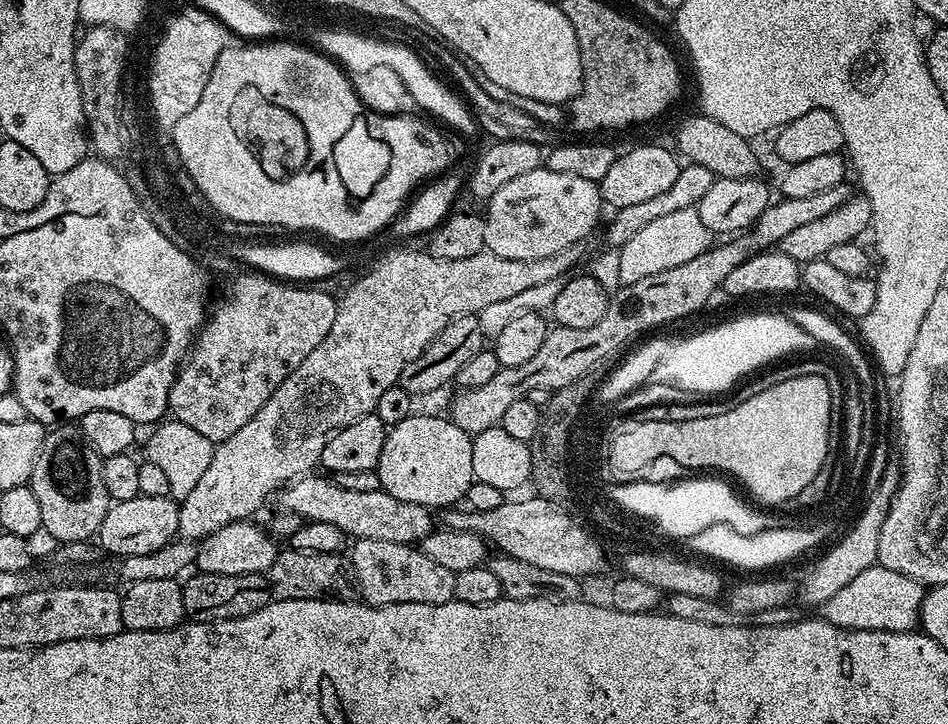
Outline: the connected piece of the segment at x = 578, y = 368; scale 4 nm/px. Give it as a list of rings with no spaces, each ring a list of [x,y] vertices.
[[[842,183],[834,186],[834,190],[814,194],[814,198],[780,198],[777,204],[776,201],[769,203],[768,209],[751,228],[735,238],[725,239],[728,240],[725,244],[713,243],[712,247],[698,254],[698,258],[690,258],[690,262],[682,262],[682,266],[674,266],[674,270],[662,270],[662,274],[650,274],[650,278],[642,278],[642,282],[620,286],[609,295],[606,314],[602,314],[602,319],[594,326],[586,326],[586,330],[553,327],[546,342],[542,342],[530,362],[522,362],[522,366],[513,368],[501,368],[494,378],[490,378],[490,382],[486,382],[486,386],[459,389],[446,411],[447,419],[469,434],[497,427],[508,407],[528,397],[530,390],[535,387],[555,392],[557,388],[570,386],[588,372],[599,369],[599,364],[607,356],[622,351],[624,344],[631,340],[639,341],[644,336],[643,332],[652,334],[656,332],[655,328],[663,324],[672,324],[675,320],[694,315],[699,308],[707,306],[708,299],[716,291],[719,293],[723,289],[726,278],[736,266],[742,265],[758,252],[775,249],[782,238],[786,238],[786,234],[792,233],[798,226],[838,210],[838,206],[848,201],[848,187],[847,183]]]

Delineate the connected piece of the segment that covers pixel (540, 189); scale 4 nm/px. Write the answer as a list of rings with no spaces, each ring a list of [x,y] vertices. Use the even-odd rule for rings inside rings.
[[[541,166],[506,182],[506,186],[487,201],[486,208],[485,249],[502,258],[533,260],[550,258],[571,244],[587,241],[592,227],[600,220],[602,201],[597,181],[578,178],[576,174],[558,174]]]

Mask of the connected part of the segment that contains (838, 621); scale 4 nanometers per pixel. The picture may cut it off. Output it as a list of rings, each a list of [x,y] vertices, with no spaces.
[[[873,566],[826,601],[822,605],[822,616],[834,626],[850,630],[911,632],[919,625],[925,591],[925,585],[919,584],[914,578],[906,578],[906,574],[898,574],[898,570]]]

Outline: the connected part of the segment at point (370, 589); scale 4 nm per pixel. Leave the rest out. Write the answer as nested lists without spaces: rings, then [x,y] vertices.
[[[374,538],[356,540],[350,559],[360,583],[363,603],[382,604],[445,604],[454,599],[456,573],[446,570],[419,547],[398,542],[382,542]]]

